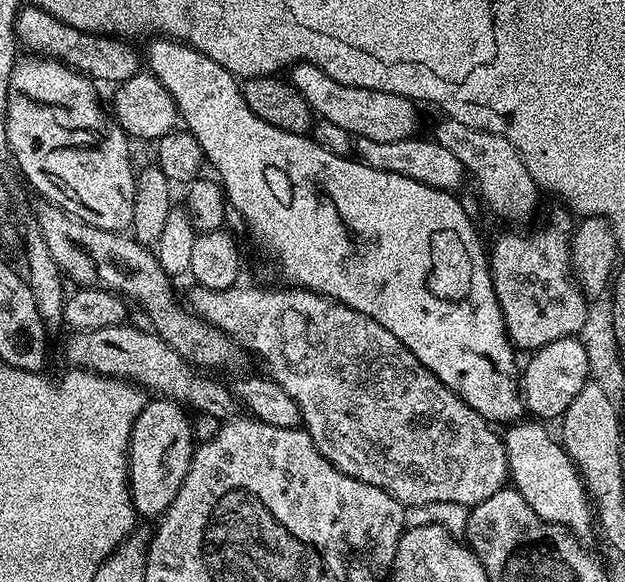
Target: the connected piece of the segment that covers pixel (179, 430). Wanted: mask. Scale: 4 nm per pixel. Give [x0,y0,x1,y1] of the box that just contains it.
[128,398,194,518]

